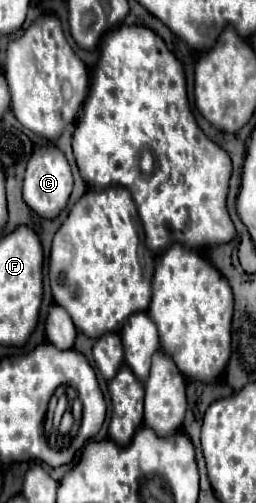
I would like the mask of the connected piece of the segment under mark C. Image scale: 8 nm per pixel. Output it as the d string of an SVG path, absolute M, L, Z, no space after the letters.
M37 145L29 163L27 163L27 171L25 171L25 179L23 179L23 199L25 199L25 203L37 215L53 219L67 205L71 189L73 189L73 173L71 173L71 167L69 167L63 151L57 149L55 145L47 145L47 147Z

